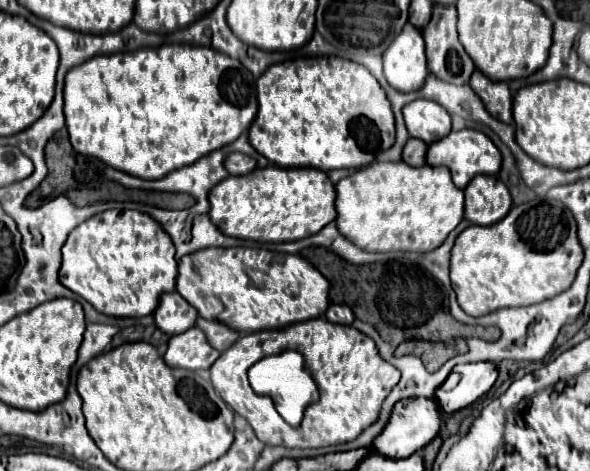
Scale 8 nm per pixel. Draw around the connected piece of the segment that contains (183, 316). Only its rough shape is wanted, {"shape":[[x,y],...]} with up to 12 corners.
{"shape":[[177,291],[163,295],[155,323],[167,335],[195,327],[197,311]]}

